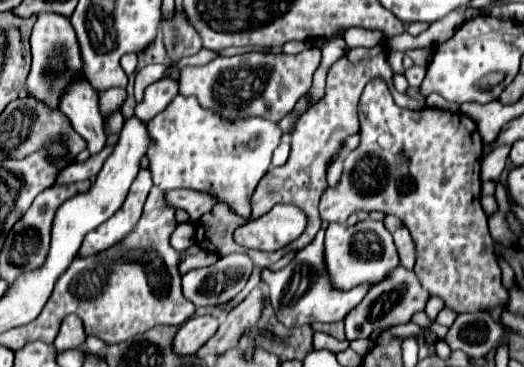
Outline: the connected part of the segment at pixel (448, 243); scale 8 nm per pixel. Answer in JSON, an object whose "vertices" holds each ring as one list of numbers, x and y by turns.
{"vertices":[[374,78,362,92,360,100,360,146,344,160,342,180,336,188,328,188,320,200,320,218,328,224,344,224,352,212,380,210,398,216,410,230,418,260,414,272,424,282,432,296,440,296,448,308,456,312,492,310,500,302,508,302,508,292,502,286,500,266,496,262,494,240,488,232,488,216,480,206,480,160,482,138,472,118,466,114,452,114,438,108,424,108,412,112,398,108,384,80]]}

